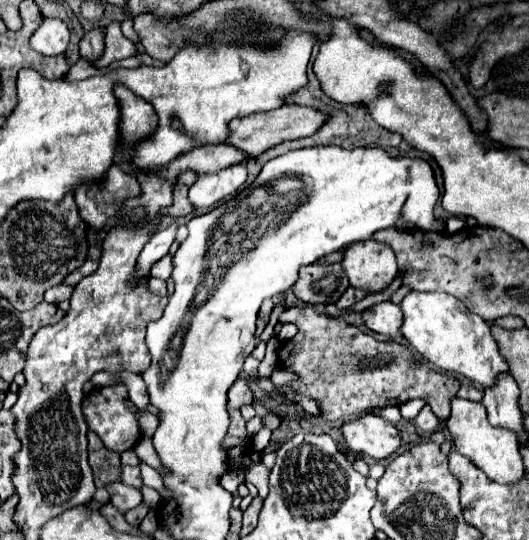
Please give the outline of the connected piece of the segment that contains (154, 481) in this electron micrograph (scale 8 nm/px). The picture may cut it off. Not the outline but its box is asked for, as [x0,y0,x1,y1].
[138,462,168,500]

